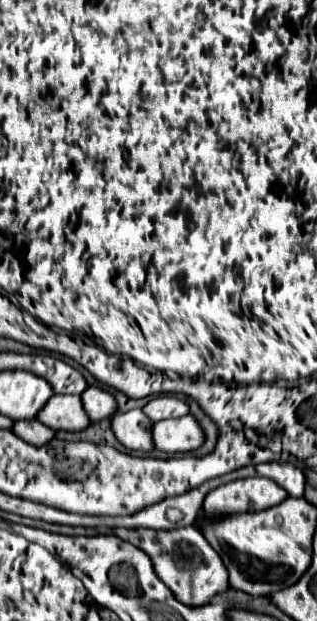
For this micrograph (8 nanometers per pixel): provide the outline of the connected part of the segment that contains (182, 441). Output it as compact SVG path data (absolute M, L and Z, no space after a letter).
M192 415L152 423L154 449L164 453L184 453L204 443L204 433Z

